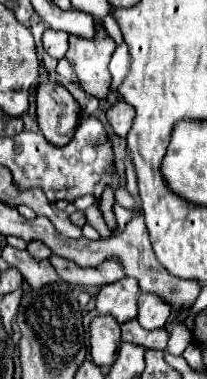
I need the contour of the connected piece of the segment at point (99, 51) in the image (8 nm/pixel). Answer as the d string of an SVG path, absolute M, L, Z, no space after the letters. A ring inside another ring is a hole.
M98 28L94 40L70 36L66 60L72 64L80 88L98 100L104 100L110 92L108 62L114 50L116 44L104 28Z

